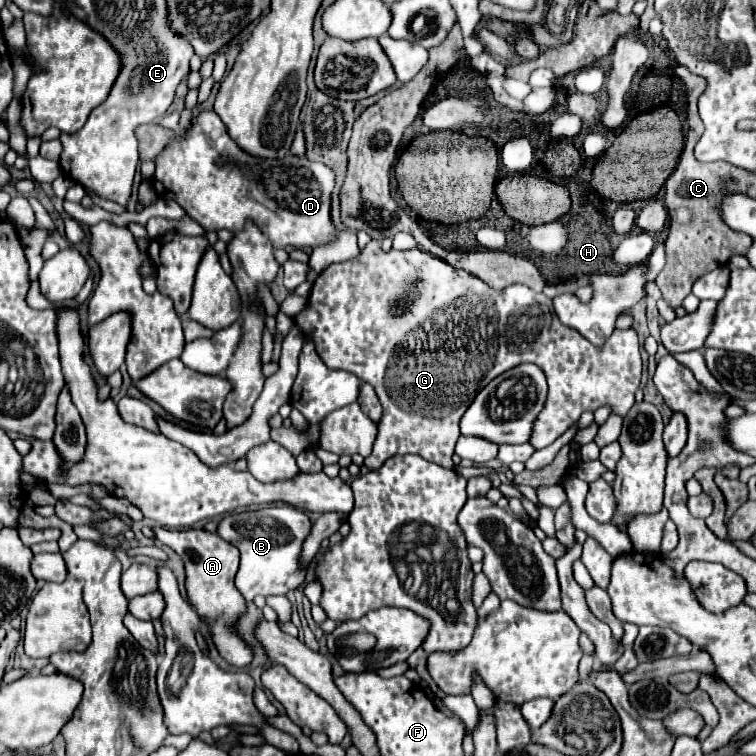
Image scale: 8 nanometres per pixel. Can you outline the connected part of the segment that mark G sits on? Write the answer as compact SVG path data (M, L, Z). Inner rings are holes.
M371 240L371 242L361 250L361 254L355 256L353 260L345 260L345 262L339 262L339 264L329 264L329 266L315 278L313 288L311 288L311 294L309 294L309 304L307 304L307 308L305 308L301 314L295 316L295 320L301 322L303 332L309 332L309 334L315 338L317 354L321 356L321 360L323 360L331 370L347 370L347 372L351 372L351 374L363 378L363 382L369 382L369 384L375 388L375 392L377 392L377 396L379 396L379 400L381 400L383 418L381 418L381 422L379 422L379 434L377 434L375 422L371 422L365 414L361 414L361 408L359 408L357 404L349 404L349 406L343 406L343 408L339 408L339 410L327 414L327 418L323 418L321 424L319 424L319 448L323 448L323 450L327 450L327 452L333 450L333 454L339 454L339 456L343 456L343 454L347 454L347 456L361 454L363 458L367 458L367 456L371 454L371 456L365 460L365 466L367 466L369 470L375 470L375 468L383 466L383 462L385 462L387 458L395 456L395 454L419 454L421 458L425 458L425 460L429 460L429 462L435 462L435 464L439 464L439 466L443 466L443 468L453 468L451 456L453 456L453 446L455 446L455 442L457 442L457 438L459 438L459 420L461 420L461 416L465 414L465 410L469 408L469 404L473 402L473 398L477 396L479 390L483 390L493 378L497 378L497 376L503 374L505 370L511 370L511 368L515 368L515 366L519 366L519 364L523 364L523 362L537 364L537 366L545 372L548 383L548 393L543 412L539 414L539 418L537 418L537 422L535 422L535 430L533 430L533 434L531 434L531 444L533 444L537 450L549 446L551 442L555 442L573 422L579 420L579 416L583 414L583 410L591 410L591 412L593 412L593 410L597 410L601 404L611 404L615 414L625 416L627 410L629 410L629 408L633 406L633 402L635 402L635 390L639 388L639 382L641 382L639 340L637 340L637 332L635 332L633 328L629 328L629 330L615 330L613 336L607 340L607 346L603 346L603 350L595 350L595 348L587 342L587 338L583 338L577 330L573 330L573 328L569 328L569 326L563 326L563 324L559 322L559 318L557 318L557 314L555 314L555 310L553 310L553 302L551 302L551 298L547 298L545 294L537 294L537 292L533 292L531 288L527 288L527 286L523 286L523 284L513 284L513 286L507 286L507 288L503 288L503 290L493 290L493 288L487 286L481 278L477 278L477 276L473 276L473 274L469 274L469 272L465 272L465 270L461 270L461 268L453 268L451 264L447 264L447 262L441 260L441 258L435 258L435 256L429 254L429 252L423 252L423 250L417 250L417 248L413 248L413 250L393 250L393 248L391 248L389 252L383 252L381 246L379 246L379 242L375 242L375 240ZM497 334L517 334L517 338L515 338L513 344L501 346L501 344L497 342ZM399 372L401 372L401 380L403 380L401 386L397 386L397 384L393 382L393 376L397 376Z

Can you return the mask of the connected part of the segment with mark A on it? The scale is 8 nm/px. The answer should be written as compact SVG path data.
M163 526L153 528L157 534L157 540L173 548L183 564L185 564L185 590L187 600L193 606L193 610L199 614L201 622L209 626L211 640L221 654L223 660L227 660L231 666L243 668L253 662L253 648L245 644L239 634L235 634L235 626L239 618L247 612L247 602L239 594L239 590L233 584L233 578L239 568L239 550L219 538L217 534L209 534L201 528L185 528L185 530L169 530Z

